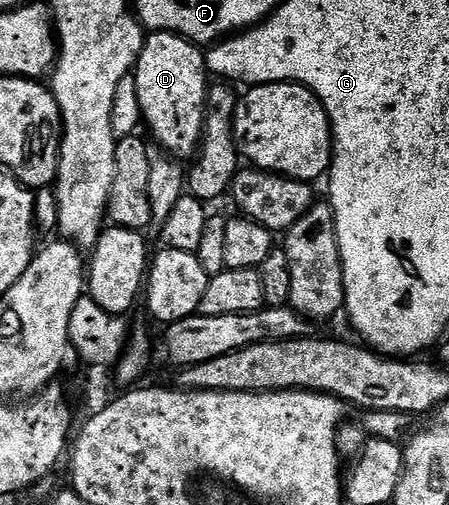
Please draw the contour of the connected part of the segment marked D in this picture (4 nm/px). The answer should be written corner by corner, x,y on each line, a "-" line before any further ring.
153,32
146,35
145,48
137,59
135,75
144,127
153,131
157,139
154,141
170,156
192,157
205,129
205,52
173,32

